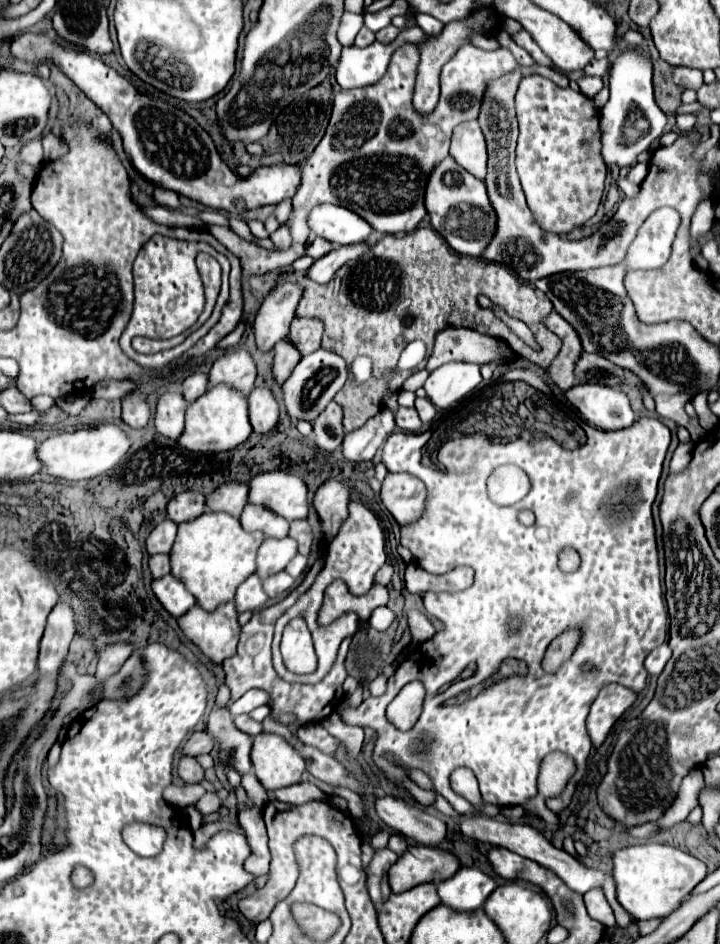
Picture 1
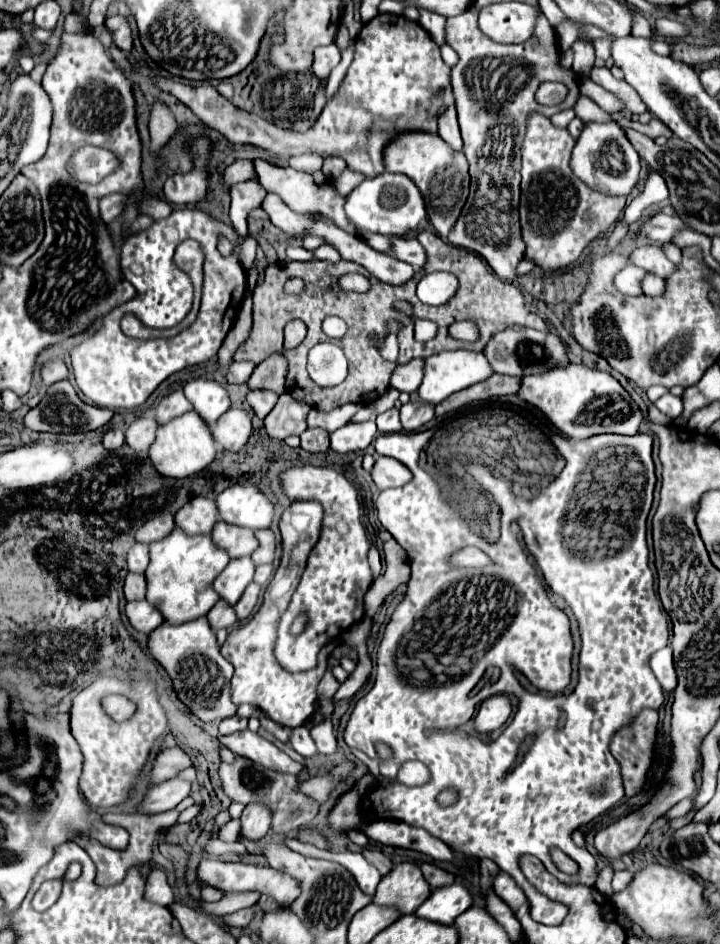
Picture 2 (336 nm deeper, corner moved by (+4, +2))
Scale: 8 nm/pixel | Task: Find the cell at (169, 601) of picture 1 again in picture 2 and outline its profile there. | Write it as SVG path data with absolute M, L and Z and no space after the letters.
M134 600L126 604L126 616L130 620L130 624L144 634L150 634L156 626L160 626L164 622L164 616L160 614L160 610L150 604L148 600Z

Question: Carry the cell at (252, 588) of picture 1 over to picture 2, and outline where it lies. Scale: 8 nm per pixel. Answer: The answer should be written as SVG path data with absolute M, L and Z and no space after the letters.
M218 602L210 612L208 612L208 622L214 630L220 630L220 628L232 628L238 618L234 614L234 606L228 604L228 602Z

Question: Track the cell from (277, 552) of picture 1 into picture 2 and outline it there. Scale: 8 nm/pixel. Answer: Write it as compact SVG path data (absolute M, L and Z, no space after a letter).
M250 556L246 558L236 558L228 564L228 568L222 570L222 574L214 580L214 590L220 594L230 604L236 604L246 590L246 586L254 578L256 564L252 562Z

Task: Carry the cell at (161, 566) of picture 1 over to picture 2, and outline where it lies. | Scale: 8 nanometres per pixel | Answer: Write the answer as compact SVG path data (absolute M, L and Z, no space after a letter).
M128 574L124 582L126 600L142 600L146 596L146 576L144 574Z

